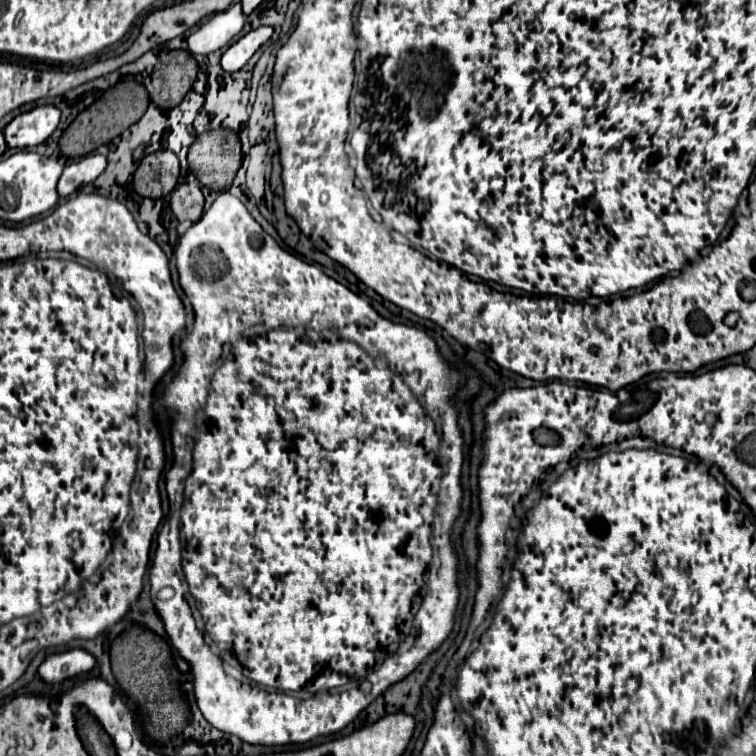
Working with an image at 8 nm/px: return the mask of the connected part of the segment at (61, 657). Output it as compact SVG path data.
M71 649L47 657L39 667L39 677L43 683L53 685L53 683L63 683L67 679L85 675L93 671L93 667L95 667L95 659L91 653L83 649Z

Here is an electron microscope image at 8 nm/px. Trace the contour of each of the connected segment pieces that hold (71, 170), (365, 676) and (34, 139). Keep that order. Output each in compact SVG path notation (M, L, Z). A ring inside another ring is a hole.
M93 153L87 157L81 157L79 161L65 167L61 179L59 179L59 195L67 197L81 189L83 185L93 183L107 167L107 157L101 153Z
M219 193L217 195L217 199L213 201L213 205L211 205L211 209L209 211L205 211L203 213L203 217L179 239L179 245L177 245L177 269L179 269L179 283L181 283L181 287L183 287L183 291L185 291L185 295L191 299L191 303L193 303L193 309L195 309L195 325L193 325L193 329L191 329L191 333L187 333L185 335L185 339L183 339L183 351L185 351L185 363L183 363L183 367L181 367L181 371L177 373L177 377L169 383L171 385L171 389L175 389L175 401L179 401L179 405L187 405L187 409L183 409L183 421L187 421L187 417L191 417L191 397L195 397L195 393L199 393L199 389L203 389L203 385L207 385L207 389L211 389L211 401L207 401L207 409L205 409L205 425L203 427L199 427L199 431L197 431L197 435L195 435L195 445L191 445L191 451L195 453L195 465L187 465L187 457L191 457L191 453L183 453L183 461L175 461L175 459L179 459L179 455L181 455L181 451L175 447L175 441L173 441L173 429L179 429L179 409L175 409L175 405L171 405L171 407L167 407L172 411L172 444L173 444L173 463L170 470L168 470L165 474L165 483L166 483L166 491L169 493L169 503L170 503L170 512L169 512L169 519L167 519L167 523L163 523L161 525L161 533L159 533L159 539L157 539L157 551L155 551L155 559L153 559L153 567L151 567L151 597L153 597L153 605L155 605L155 609L157 609L157 613L161 615L161 619L163 619L163 623L165 623L165 631L167 631L167 635L171 637L171 645L181 653L181 657L185 657L189 663L191 663L191 669L193 669L193 676L194 676L194 697L195 701L203 714L203 717L213 725L213 727L217 727L219 731L223 731L223 733L229 733L229 735L235 735L235 737L239 737L241 741L247 741L247 743L253 743L253 745L285 745L285 743L305 743L305 741L311 741L311 739L315 739L315 737L321 737L321 735L331 735L331 733L337 733L337 731L341 731L345 725L349 725L377 695L381 695L389 685L393 685L393 683L397 683L397 681L401 681L403 677L407 677L433 649L437 649L439 645L441 645L441 641L449 635L449 631L451 631L451 623L453 623L453 613L455 613L455 607L457 607L457 599L459 599L459 593L457 593L457 581L458 581L458 560L453 551L452 544L451 544L451 530L453 524L457 517L460 514L460 505L461 499L463 497L463 490L460 483L461 477L461 469L464 460L463 455L463 436L460 429L457 429L457 415L455 415L455 409L453 409L453 405L449 403L449 397L455 393L455 389L457 389L457 385L459 385L459 379L461 379L461 375L459 373L455 373L455 371L451 371L451 367L445 363L445 359L439 355L439 351L437 351L437 345L435 345L435 341L427 335L427 332L419 327L407 327L407 325L389 321L384 317L381 317L371 304L369 304L368 300L363 297L362 295L355 295L353 291L349 290L345 285L335 281L335 279L326 275L321 266L318 264L309 264L303 261L302 259L297 259L295 255L291 255L289 251L285 251L285 249L281 249L279 247L279 243L271 237L271 235L267 235L263 229L261 229L261 225L251 217L251 213L247 211L247 207L237 199L237 197L233 197L231 193ZM347 331L357 331L361 337L373 337L373 349L377 349L377 357L375 359L371 359L357 343L353 343L353 341L347 341L347 339L343 339L345 335L347 335ZM409 375L417 375L415 377L415 381L413 381L413 385L407 385L407 381L405 381L405 377L409 377ZM395 377L401 377L403 379L403 383L401 385L397 385L395 387ZM411 389L423 389L423 405L421 405L421 401L413 395L413 391ZM439 485L440 491L451 491L451 495L448 496L449 499L445 501L445 503L437 501L437 493L439 493ZM163 587L173 587L175 589L175 595L171 597L171 599L157 599L157 593L163 589ZM187 589L191 589L191 593L195 595L195 599L199 601L199 609L201 609L201 613L203 613L203 617L205 617L205 621L207 621L207 625L205 625L205 631L207 631L207 635L219 645L219 649L223 651L221 653L221 657L225 657L225 651L227 653L233 653L237 659L239 659L239 663L243 665L243 673L249 677L249 679L253 679L253 681L257 681L259 685L247 685L247 683L241 683L241 681L237 681L235 677L231 679L231 675L227 675L225 671L223 671L223 661L219 661L219 657L215 657L213 653L211 653L211 645L205 641L205 631L203 629L197 629L197 625L195 625L195 619L193 619L193 613L191 613L191 607L189 607L189 603L187 603L187 599L185 599L185 593L187 593ZM411 635L415 637L413 639L413 643L411 643L411 647L406 649L406 643L411 641ZM261 685L263 687L275 687L275 689L283 689L283 691L301 691L301 689L311 689L311 693L313 693L313 697L311 699L297 699L297 697L287 697L287 695L273 695L273 693L267 693L265 689L261 689ZM341 685L355 685L355 687L349 687L349 689L345 689L345 691L341 691L341 693L329 693L329 689L333 689L333 687L341 687ZM259 711L277 711L277 713L273 713L275 715L275 721L269 721L269 715L271 713L265 713L265 717L267 717L267 721L259 721Z
M39 105L27 113L17 115L5 127L5 141L9 147L35 147L43 143L59 125L61 111L55 105Z

